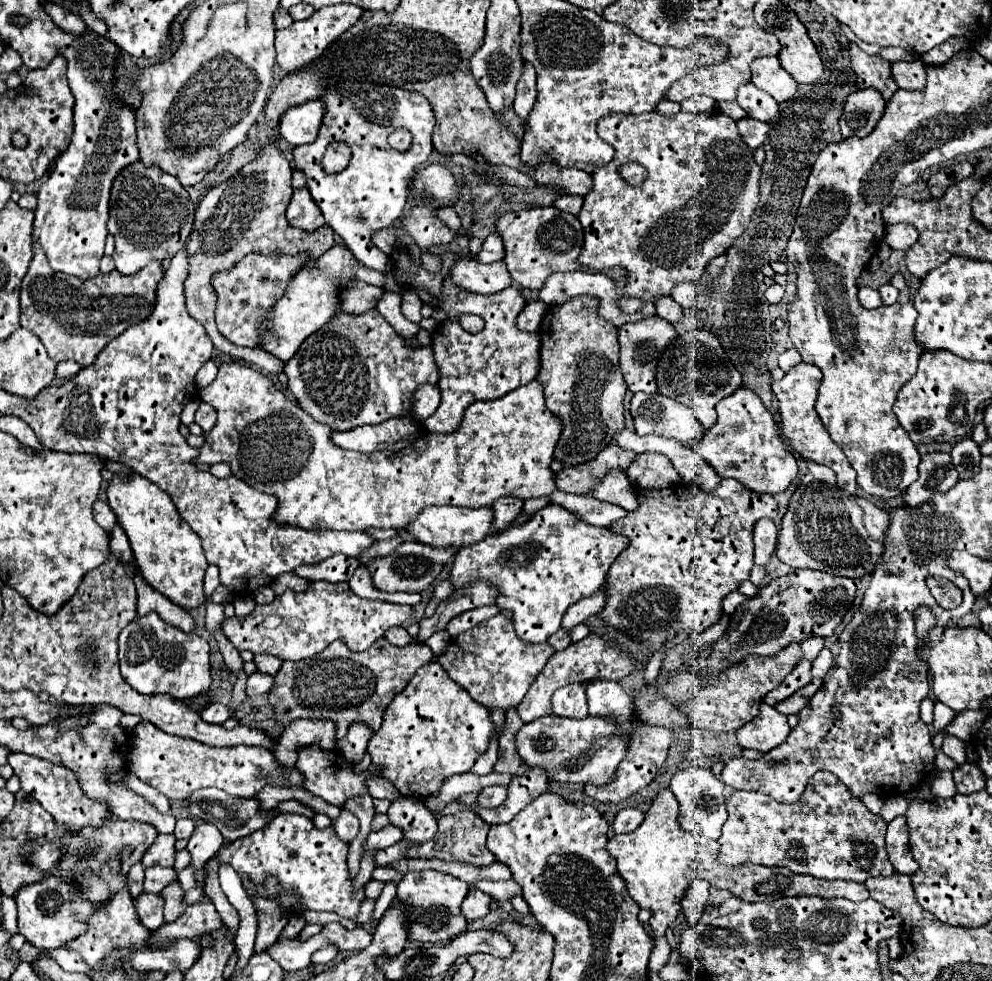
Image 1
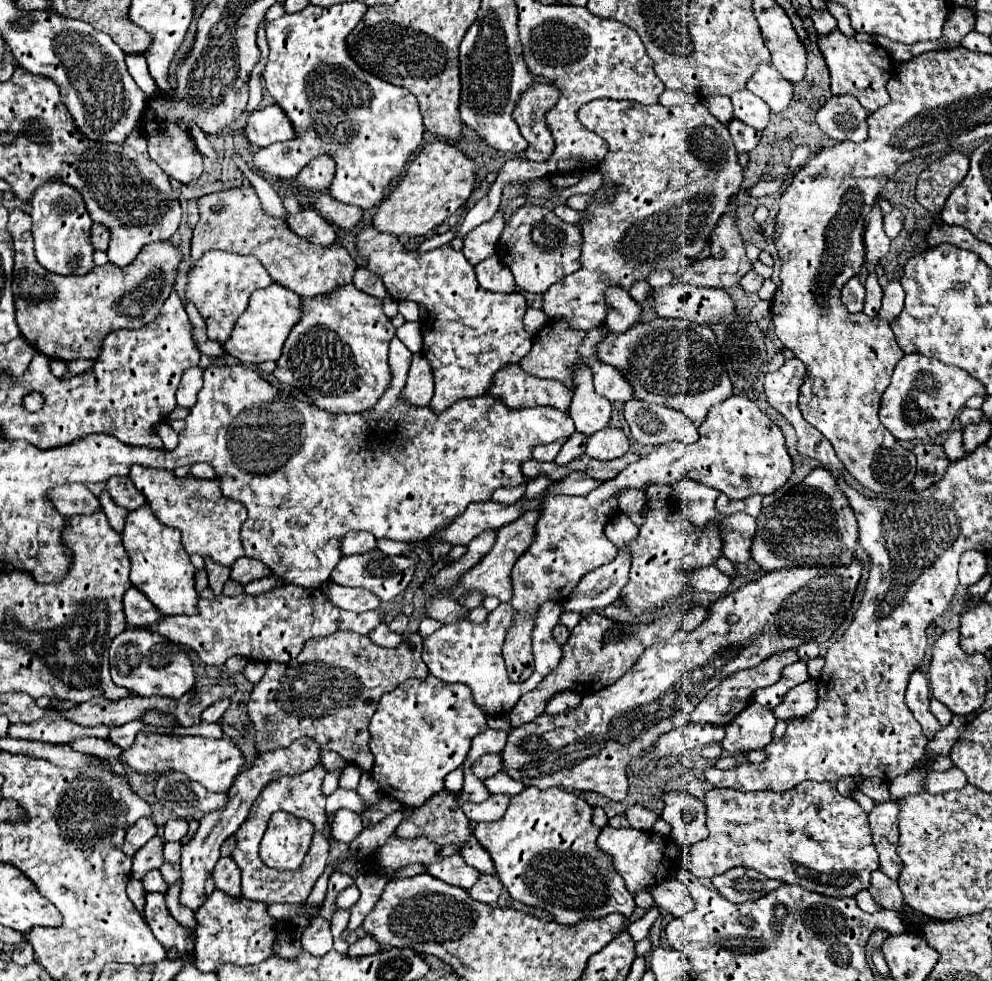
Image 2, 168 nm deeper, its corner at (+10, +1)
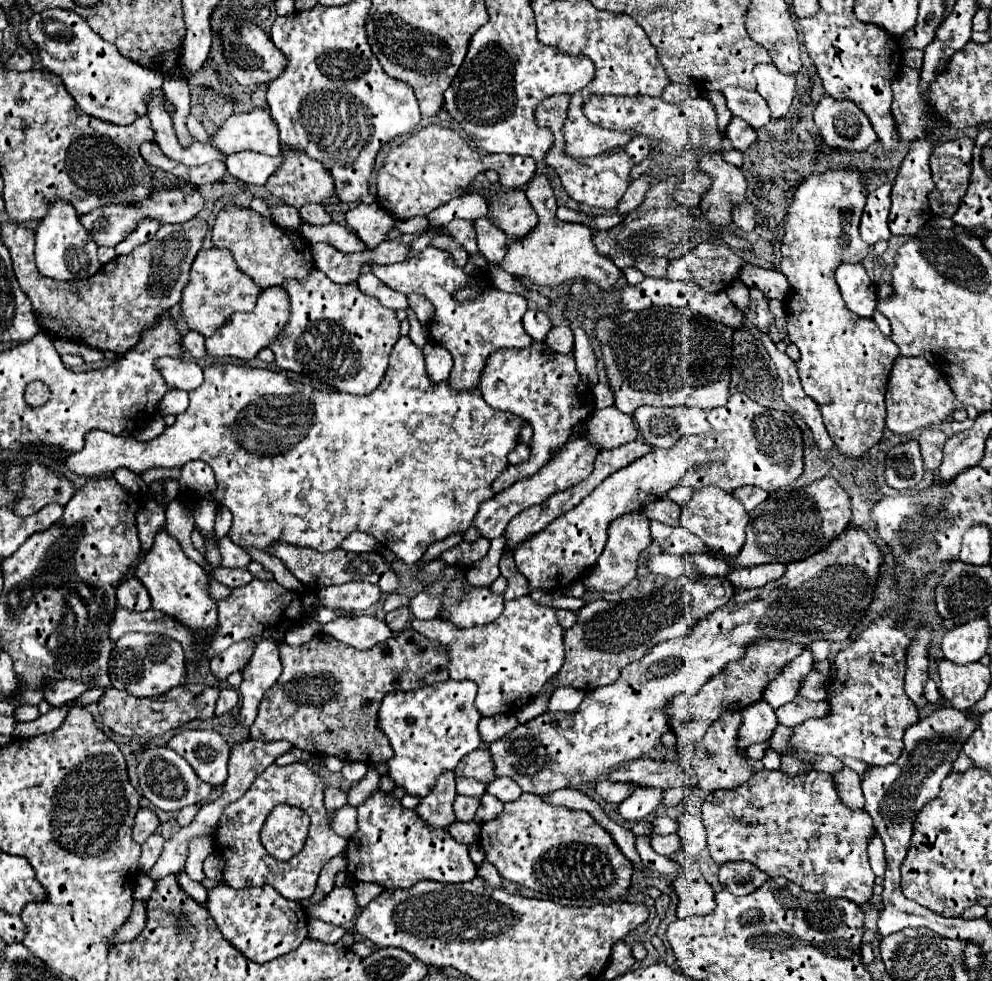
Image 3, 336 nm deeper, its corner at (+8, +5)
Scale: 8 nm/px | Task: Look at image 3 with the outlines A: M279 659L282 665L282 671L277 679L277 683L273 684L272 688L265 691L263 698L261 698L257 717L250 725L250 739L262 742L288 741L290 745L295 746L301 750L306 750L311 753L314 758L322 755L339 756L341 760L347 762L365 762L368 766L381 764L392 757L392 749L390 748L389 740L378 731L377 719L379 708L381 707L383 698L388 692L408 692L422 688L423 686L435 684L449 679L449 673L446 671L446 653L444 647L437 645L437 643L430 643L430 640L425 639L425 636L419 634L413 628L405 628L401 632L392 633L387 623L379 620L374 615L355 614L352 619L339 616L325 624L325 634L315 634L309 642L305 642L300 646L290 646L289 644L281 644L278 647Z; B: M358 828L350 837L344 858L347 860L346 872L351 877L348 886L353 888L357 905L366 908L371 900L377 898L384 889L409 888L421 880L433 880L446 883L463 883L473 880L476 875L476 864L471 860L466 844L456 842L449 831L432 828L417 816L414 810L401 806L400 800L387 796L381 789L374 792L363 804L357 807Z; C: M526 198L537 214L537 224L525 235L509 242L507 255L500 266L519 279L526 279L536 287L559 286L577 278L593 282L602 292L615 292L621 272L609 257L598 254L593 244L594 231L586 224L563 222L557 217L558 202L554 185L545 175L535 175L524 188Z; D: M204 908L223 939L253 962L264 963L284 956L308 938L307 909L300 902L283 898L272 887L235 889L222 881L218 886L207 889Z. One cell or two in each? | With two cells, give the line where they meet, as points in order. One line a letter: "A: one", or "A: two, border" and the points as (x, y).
A: two, border (392, 633), (383, 641), (365, 649), (352, 647), (333, 635), (325, 634)
B: two, border (351, 880), (372, 881), (384, 888)
C: one
D: one

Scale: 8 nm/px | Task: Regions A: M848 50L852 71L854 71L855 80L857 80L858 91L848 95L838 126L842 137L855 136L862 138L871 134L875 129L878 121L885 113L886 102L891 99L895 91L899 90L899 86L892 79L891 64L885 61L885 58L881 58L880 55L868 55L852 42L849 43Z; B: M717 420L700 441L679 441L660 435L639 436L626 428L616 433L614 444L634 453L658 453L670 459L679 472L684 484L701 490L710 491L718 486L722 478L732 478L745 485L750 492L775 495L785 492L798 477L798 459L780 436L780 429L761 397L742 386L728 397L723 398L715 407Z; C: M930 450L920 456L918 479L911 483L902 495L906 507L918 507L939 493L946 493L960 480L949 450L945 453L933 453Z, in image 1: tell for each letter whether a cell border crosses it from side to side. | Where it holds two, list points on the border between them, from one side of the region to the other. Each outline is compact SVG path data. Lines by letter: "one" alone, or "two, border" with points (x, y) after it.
A: two, border (858, 88), (874, 88), (883, 97), (885, 102)
B: two, border (684, 444), (689, 444), (721, 478)
C: one

